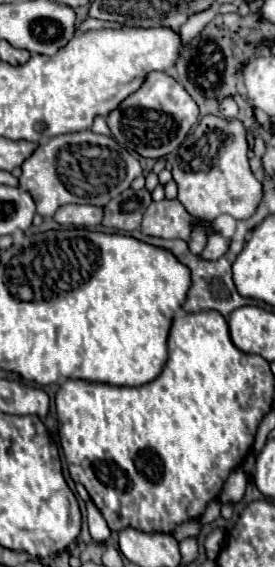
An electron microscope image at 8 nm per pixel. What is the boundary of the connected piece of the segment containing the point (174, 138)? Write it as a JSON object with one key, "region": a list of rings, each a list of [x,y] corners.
{"region":[[[152,71],[146,75],[142,87],[128,95],[108,117],[108,127],[114,139],[128,151],[134,151],[142,157],[160,159],[168,153],[174,153],[190,127],[198,121],[198,107],[186,89],[166,73]]]}

